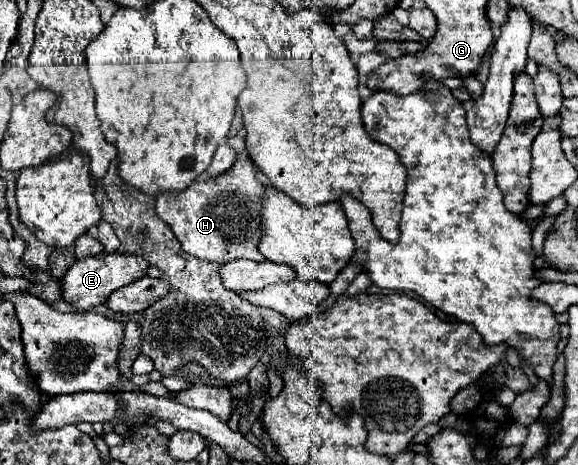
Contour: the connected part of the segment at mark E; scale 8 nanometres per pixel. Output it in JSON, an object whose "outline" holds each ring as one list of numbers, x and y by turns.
{"outline":[[100,253,96,257,86,257,76,261,66,275,60,279,60,289,62,289,62,299,74,307,74,311,90,311,96,305,102,305,106,297,120,289,122,285,128,285,140,277,146,275,148,263,142,261,136,255,126,255,126,253]]}

